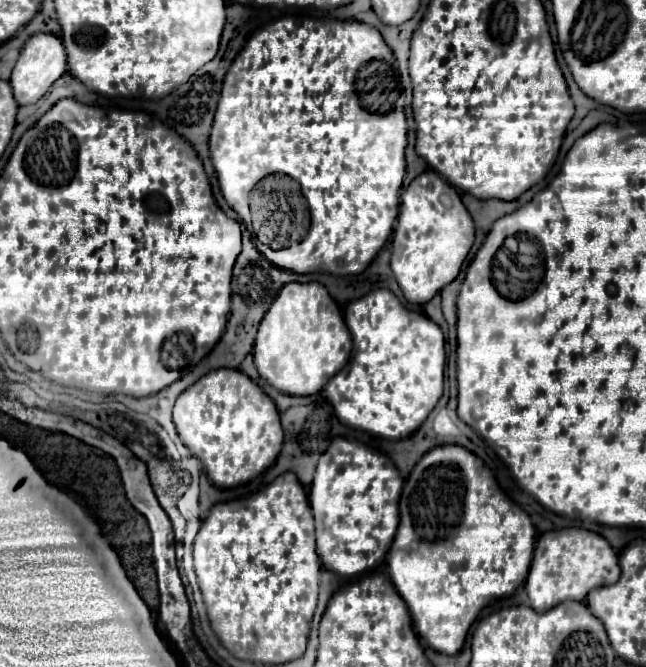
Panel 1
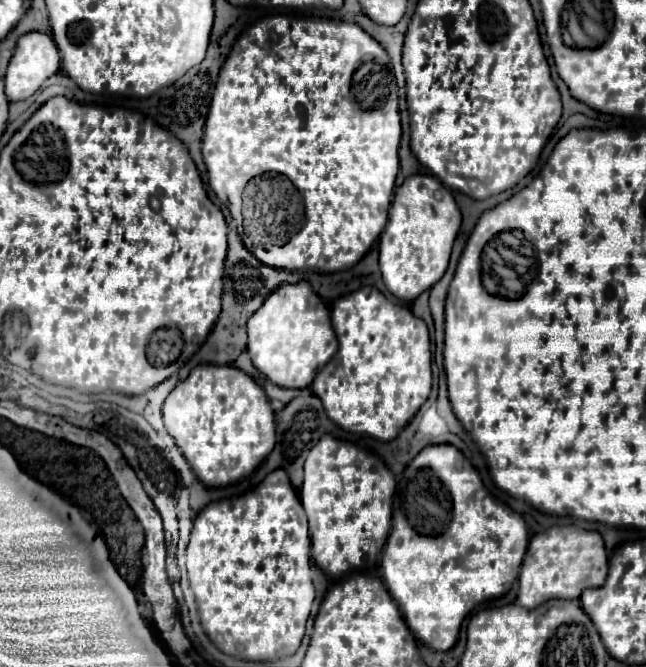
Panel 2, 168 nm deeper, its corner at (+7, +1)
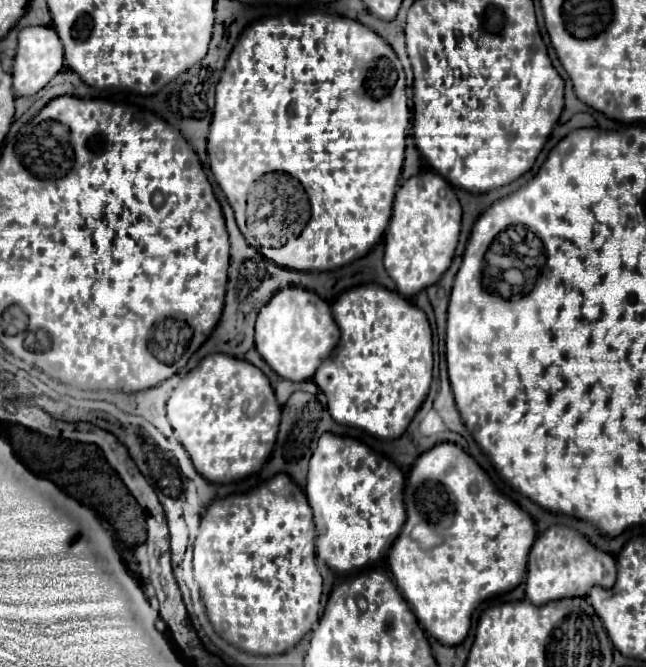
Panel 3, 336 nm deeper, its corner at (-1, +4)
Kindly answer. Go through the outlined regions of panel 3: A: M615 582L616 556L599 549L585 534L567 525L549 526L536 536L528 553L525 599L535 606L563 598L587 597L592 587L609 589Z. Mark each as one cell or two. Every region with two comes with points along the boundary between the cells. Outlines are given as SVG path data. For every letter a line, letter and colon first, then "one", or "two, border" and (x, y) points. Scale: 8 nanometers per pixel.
A: one

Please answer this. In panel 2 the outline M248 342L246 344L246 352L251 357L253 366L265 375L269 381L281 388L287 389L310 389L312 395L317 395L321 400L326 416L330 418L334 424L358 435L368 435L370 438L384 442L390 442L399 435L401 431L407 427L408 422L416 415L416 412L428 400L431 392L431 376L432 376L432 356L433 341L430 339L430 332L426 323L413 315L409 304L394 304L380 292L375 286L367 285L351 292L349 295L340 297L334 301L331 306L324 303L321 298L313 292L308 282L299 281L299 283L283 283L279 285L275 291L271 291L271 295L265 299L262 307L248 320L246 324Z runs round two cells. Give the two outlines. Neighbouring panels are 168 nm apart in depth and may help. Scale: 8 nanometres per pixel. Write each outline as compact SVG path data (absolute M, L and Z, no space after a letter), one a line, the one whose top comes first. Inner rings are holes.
M308 282L283 283L265 299L246 324L246 352L253 366L281 388L308 389L330 358L337 353L338 341L330 320L330 306L313 292Z
M371 285L334 301L330 320L338 341L337 353L320 368L309 389L321 400L326 416L343 430L390 442L407 427L432 389L433 341L426 323L413 315L409 304L394 304Z

